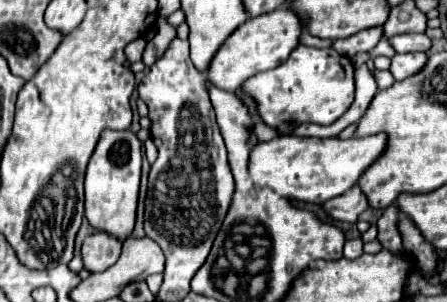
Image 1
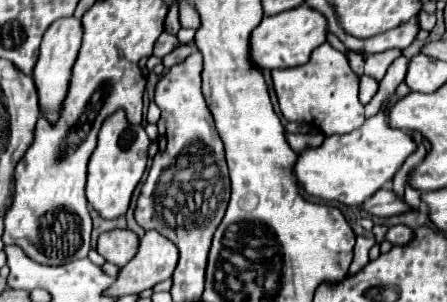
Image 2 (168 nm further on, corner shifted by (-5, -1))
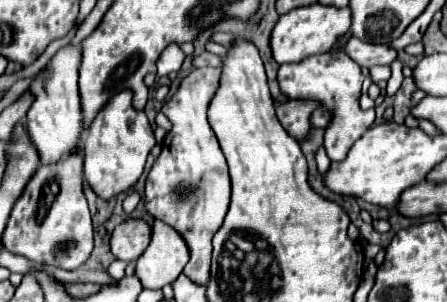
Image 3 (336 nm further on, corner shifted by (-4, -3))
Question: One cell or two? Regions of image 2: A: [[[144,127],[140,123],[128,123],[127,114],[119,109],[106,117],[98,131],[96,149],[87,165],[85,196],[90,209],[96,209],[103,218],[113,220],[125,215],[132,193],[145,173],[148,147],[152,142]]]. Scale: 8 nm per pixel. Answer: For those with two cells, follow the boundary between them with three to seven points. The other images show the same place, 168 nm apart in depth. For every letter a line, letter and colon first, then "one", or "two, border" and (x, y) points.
A: one

